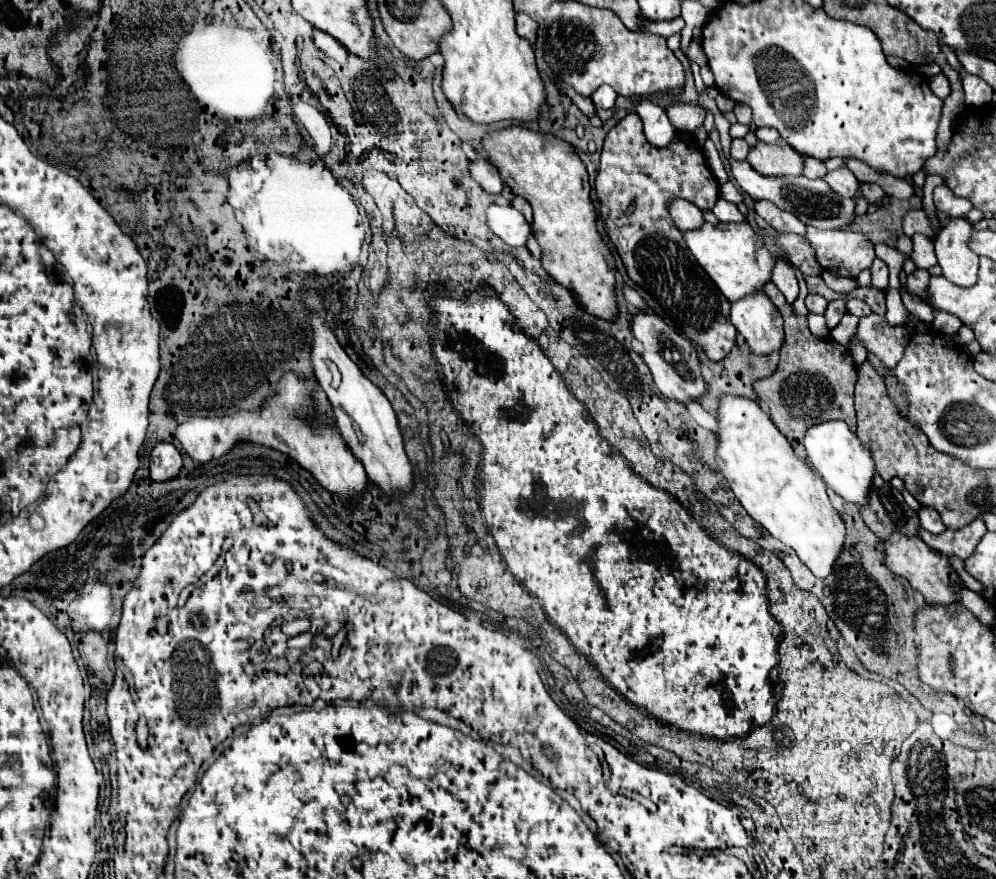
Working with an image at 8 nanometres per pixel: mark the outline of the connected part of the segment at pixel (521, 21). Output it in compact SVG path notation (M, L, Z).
M517 13L517 35L519 37L533 43L537 37L537 29L539 29L539 23L535 19L531 19L527 13Z

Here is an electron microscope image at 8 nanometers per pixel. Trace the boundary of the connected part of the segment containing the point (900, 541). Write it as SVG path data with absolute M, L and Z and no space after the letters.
M891 533L889 537L881 537L881 547L885 553L885 565L899 577L905 577L913 589L917 589L927 603L943 603L949 605L953 601L957 601L951 583L957 581L961 583L961 579L957 577L955 571L949 569L949 561L945 555L941 555L939 551L927 547L919 537L907 537L903 533Z

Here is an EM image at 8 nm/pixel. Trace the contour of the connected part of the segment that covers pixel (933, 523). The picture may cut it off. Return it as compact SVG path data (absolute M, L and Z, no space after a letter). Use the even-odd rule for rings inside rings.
M921 507L919 509L919 519L921 519L921 527L927 529L929 533L933 535L939 535L943 533L947 527L943 525L939 513L935 513L935 509L929 509L929 507Z

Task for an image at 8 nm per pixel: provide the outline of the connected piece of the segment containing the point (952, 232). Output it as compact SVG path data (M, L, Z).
M951 217L935 239L935 253L943 275L961 287L971 287L977 281L979 257L969 249L971 235L973 225L965 217Z

